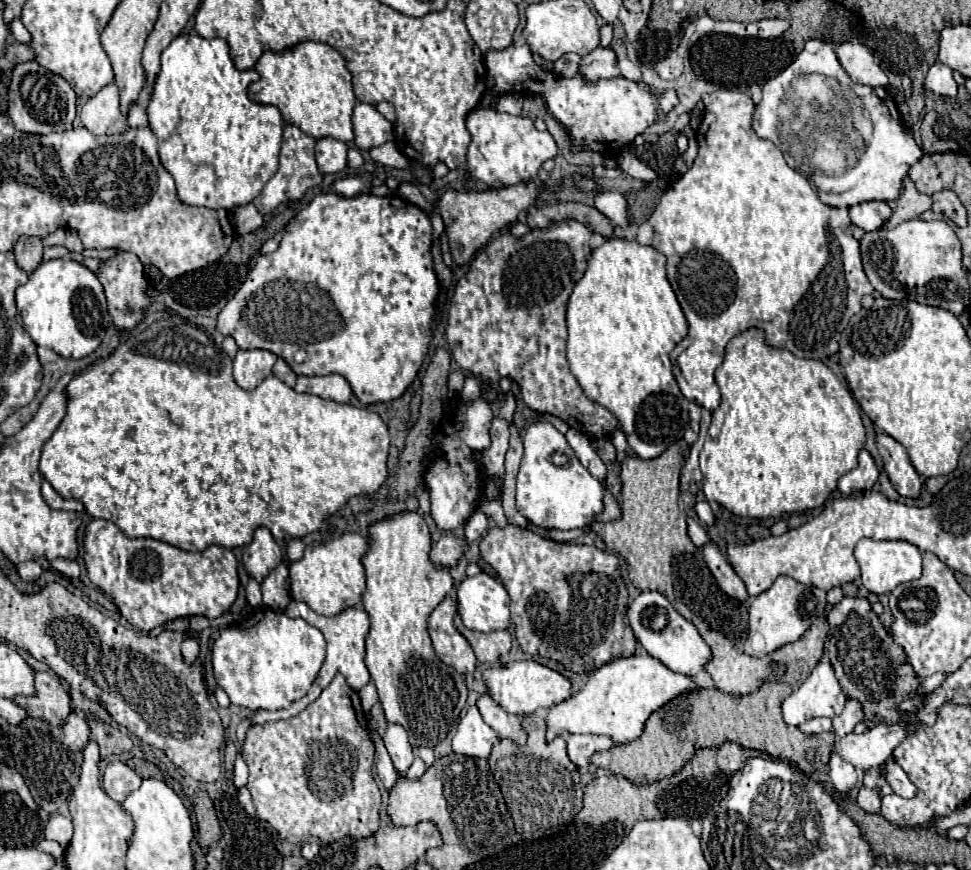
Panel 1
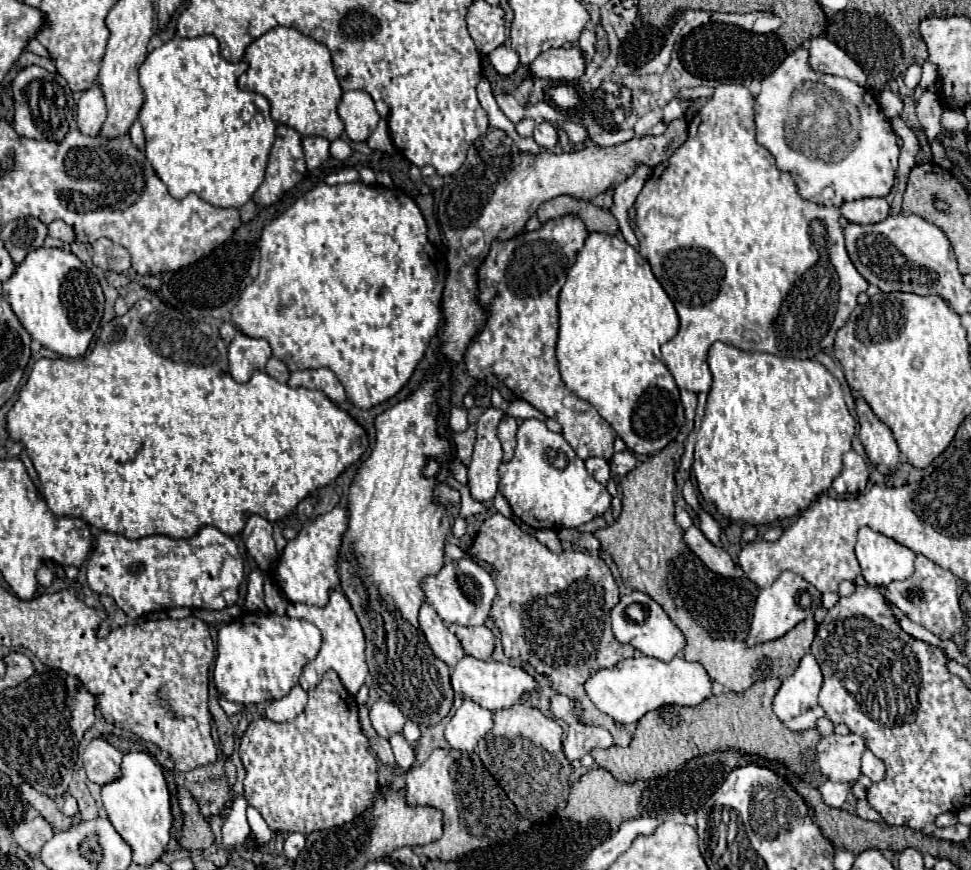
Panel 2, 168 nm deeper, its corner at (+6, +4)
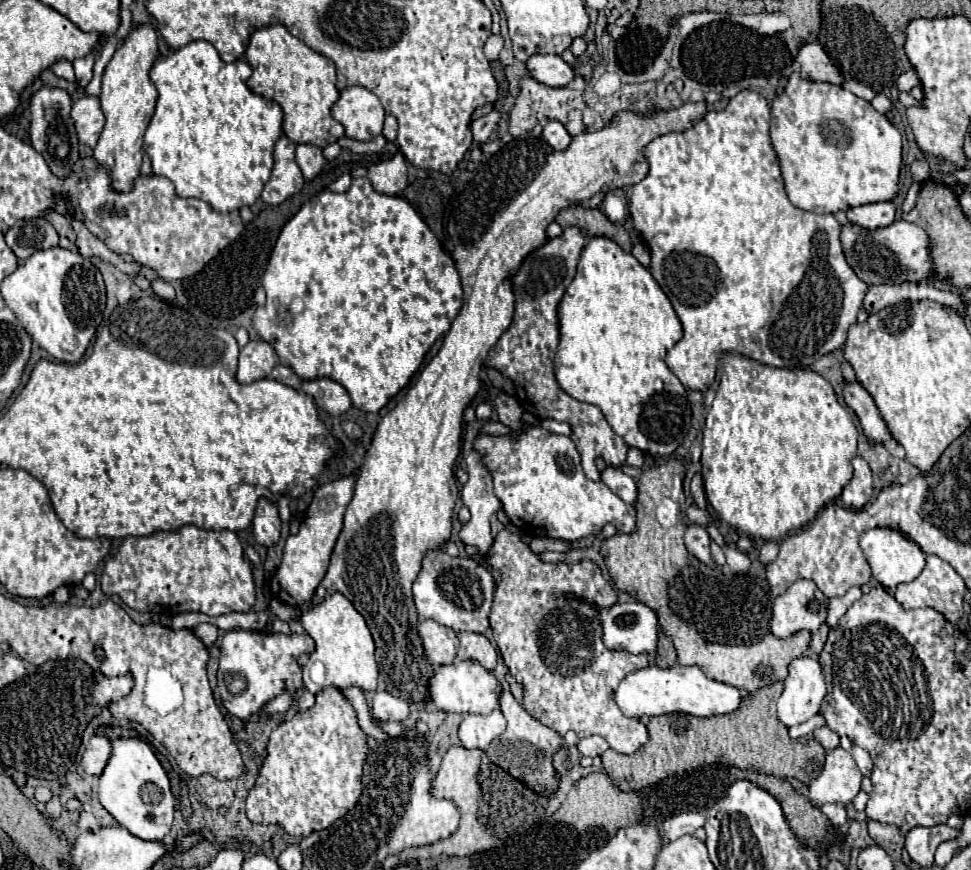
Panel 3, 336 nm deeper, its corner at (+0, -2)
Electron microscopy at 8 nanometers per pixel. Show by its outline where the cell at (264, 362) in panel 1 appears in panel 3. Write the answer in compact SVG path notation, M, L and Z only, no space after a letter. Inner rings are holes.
M249 341L239 353L239 367L237 367L237 381L239 383L253 383L263 379L271 373L277 365L275 349L265 341Z

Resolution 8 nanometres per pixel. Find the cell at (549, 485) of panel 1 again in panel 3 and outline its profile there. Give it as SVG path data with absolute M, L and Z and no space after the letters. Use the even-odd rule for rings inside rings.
M537 425L525 429L519 439L477 437L475 449L485 455L485 465L493 471L495 495L501 499L503 511L525 535L577 541L599 533L607 523L615 523L623 533L635 529L635 507L623 503L603 481L585 477L581 457L567 435L549 433Z

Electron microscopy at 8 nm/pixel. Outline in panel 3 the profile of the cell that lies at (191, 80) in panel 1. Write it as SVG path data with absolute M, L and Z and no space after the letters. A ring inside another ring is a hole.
M191 41L187 43L185 47L173 51L171 55L159 59L153 67L151 67L151 81L155 83L157 91L159 91L159 99L157 99L157 107L155 107L155 113L151 117L151 123L147 127L147 133L145 133L145 143L143 143L143 151L151 157L151 165L153 165L153 173L155 175L163 175L167 177L173 185L175 185L175 191L179 197L183 199L189 199L189 197L195 197L195 199L201 199L205 203L209 203L215 211L219 213L227 213L227 211L233 211L233 209L241 209L243 205L253 205L265 183L269 181L271 177L271 171L273 171L273 147L277 143L277 139L281 137L281 121L283 121L283 113L279 111L279 105L275 101L269 101L261 95L255 95L253 91L249 91L249 87L245 85L245 81L251 77L251 67L245 63L245 61L235 61L235 63L223 63L217 49L209 43L209 41Z

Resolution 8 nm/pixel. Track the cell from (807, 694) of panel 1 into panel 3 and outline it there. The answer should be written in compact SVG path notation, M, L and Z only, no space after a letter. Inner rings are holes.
M799 657L789 665L789 677L785 679L785 689L777 701L779 721L785 727L805 723L819 713L825 699L827 685L817 659Z

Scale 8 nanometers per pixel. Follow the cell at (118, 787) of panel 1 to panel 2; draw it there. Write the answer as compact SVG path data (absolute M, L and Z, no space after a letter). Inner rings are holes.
M93 739L83 753L83 767L89 781L105 785L121 775L121 753L105 739Z

